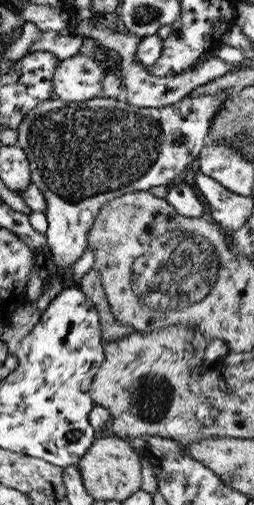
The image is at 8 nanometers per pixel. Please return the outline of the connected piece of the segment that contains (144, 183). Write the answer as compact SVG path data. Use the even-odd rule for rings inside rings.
M222 89L214 95L192 95L188 94L186 97L182 97L180 100L168 104L166 106L154 107L154 108L142 108L128 104L121 98L104 98L102 96L91 98L90 100L83 100L82 102L66 102L60 100L57 97L51 97L48 100L43 100L40 104L37 104L32 110L25 113L24 118L20 121L20 124L16 128L17 132L17 146L23 150L26 160L29 164L31 183L40 190L42 196L45 198L45 217L46 217L46 231L45 231L45 246L47 246L47 252L51 256L51 263L49 266L56 269L58 272L63 272L66 268L71 268L71 264L74 264L82 252L87 248L87 235L91 225L94 222L94 218L97 216L98 209L107 202L107 200L115 199L117 196L134 191L146 191L148 188L154 188L154 186L171 186L177 183L182 170L195 162L197 154L200 152L206 136L209 132L209 126L211 118L215 116L215 112L221 107L224 99L228 96L232 96L234 91L238 89Z

